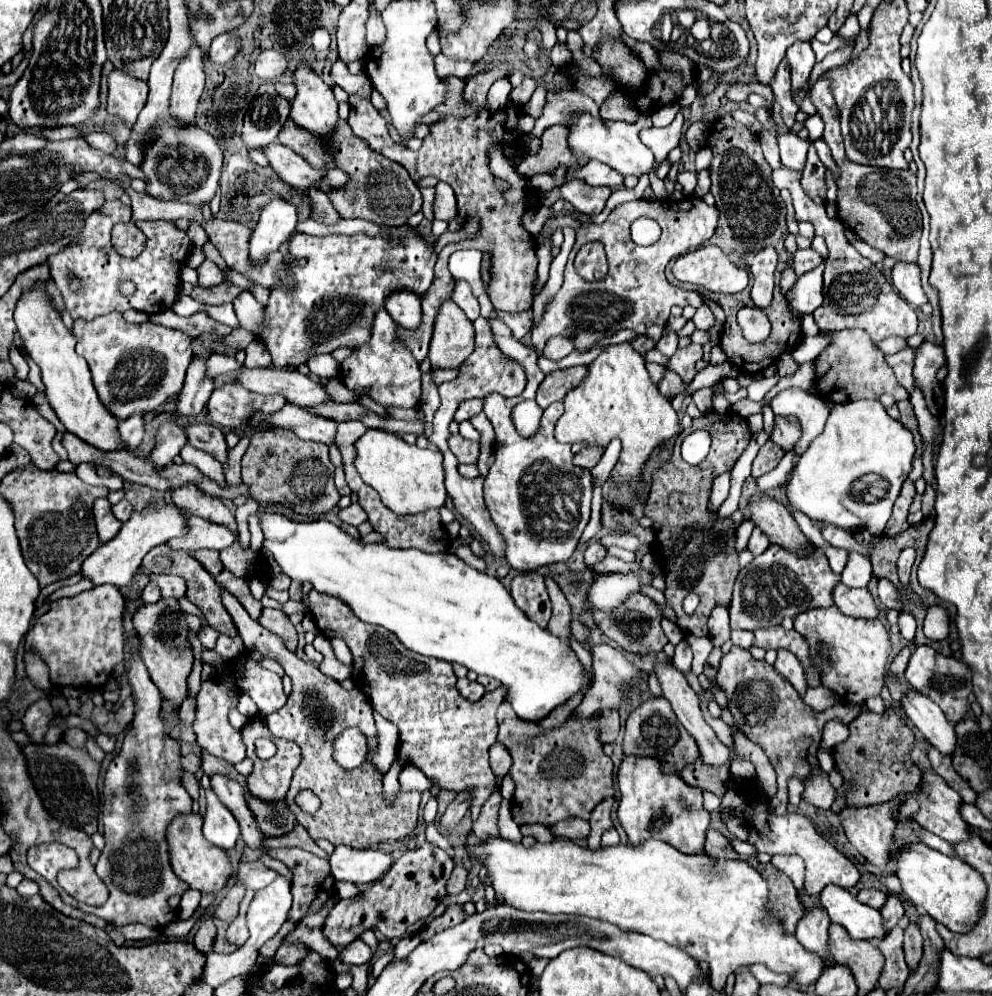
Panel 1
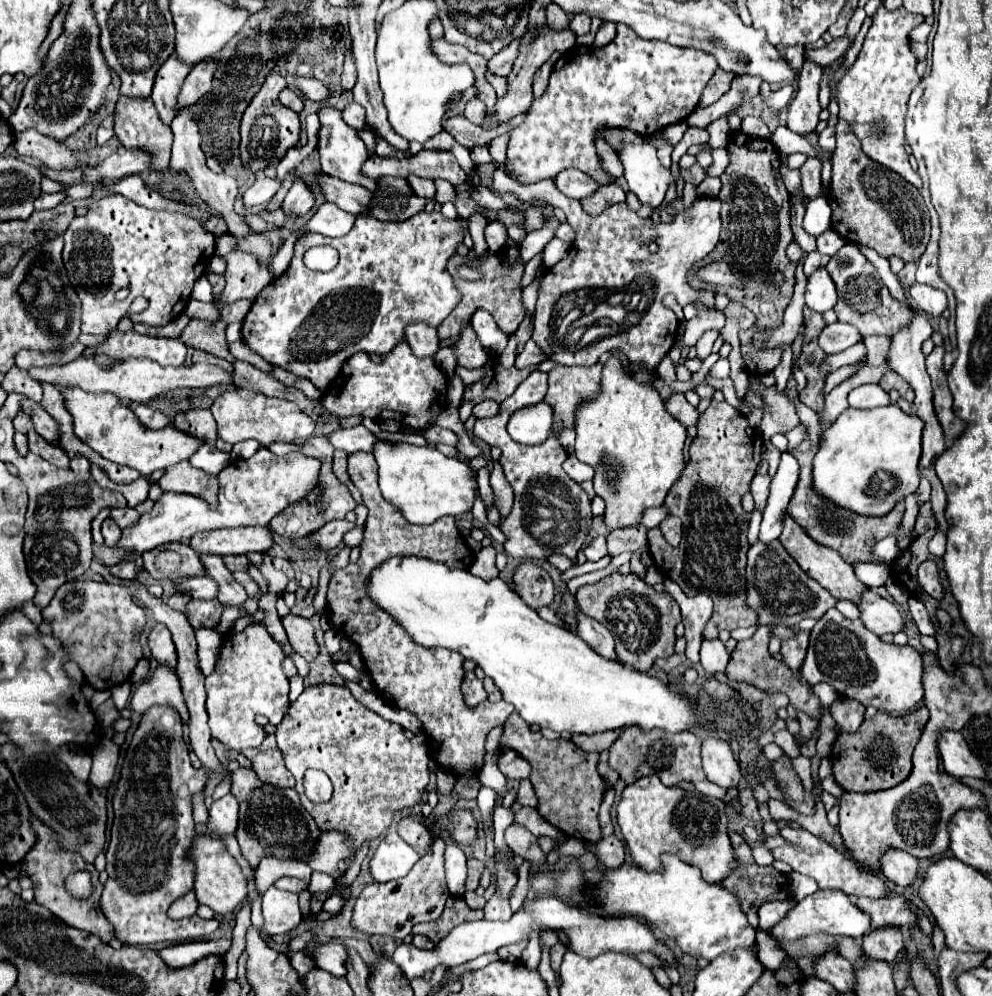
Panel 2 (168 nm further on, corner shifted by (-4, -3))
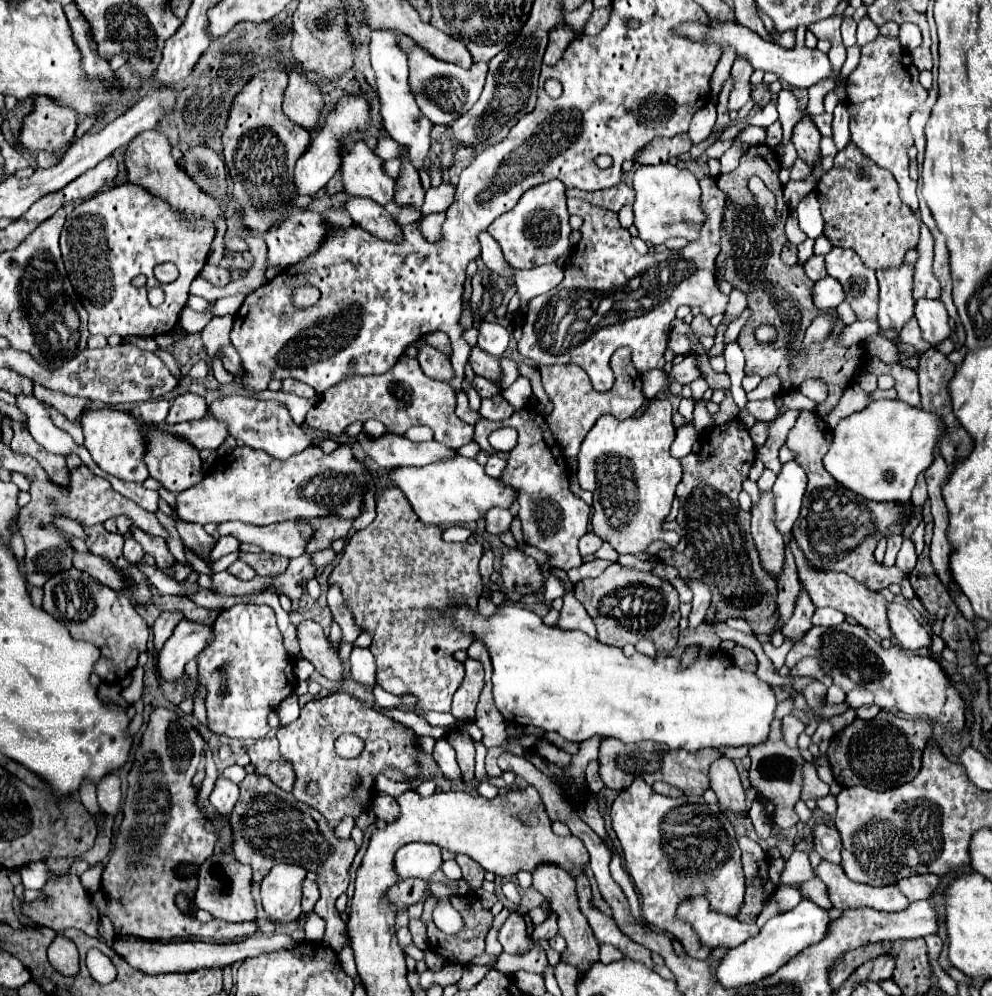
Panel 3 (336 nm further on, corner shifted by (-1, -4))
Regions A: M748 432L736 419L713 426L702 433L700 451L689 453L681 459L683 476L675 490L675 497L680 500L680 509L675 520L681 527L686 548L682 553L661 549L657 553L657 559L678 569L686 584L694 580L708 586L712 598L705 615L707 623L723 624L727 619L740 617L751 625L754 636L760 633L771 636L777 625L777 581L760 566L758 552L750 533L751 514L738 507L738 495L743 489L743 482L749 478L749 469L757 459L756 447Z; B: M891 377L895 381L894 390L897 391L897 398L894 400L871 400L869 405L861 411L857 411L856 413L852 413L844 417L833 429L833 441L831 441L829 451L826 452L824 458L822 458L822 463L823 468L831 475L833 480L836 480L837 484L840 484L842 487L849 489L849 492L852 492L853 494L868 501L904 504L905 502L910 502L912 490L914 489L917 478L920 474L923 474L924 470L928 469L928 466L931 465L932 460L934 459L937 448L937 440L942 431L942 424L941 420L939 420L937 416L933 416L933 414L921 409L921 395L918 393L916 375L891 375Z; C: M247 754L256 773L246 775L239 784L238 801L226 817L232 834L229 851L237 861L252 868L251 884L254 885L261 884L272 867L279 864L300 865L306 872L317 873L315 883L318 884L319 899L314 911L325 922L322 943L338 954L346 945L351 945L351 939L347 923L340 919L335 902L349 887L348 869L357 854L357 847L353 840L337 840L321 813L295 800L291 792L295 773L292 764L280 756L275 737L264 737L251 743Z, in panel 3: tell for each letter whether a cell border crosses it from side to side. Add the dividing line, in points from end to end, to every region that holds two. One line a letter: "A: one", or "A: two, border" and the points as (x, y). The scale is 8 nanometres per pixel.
A: one
B: two, border (896, 398), (912, 406), (920, 407)
C: two, border (256, 773), (264, 774), (281, 788), (290, 791)

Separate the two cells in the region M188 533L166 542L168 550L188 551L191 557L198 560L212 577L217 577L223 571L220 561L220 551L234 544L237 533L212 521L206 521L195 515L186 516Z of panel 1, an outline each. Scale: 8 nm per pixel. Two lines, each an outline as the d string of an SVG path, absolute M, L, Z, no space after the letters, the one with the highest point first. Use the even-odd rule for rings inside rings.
M195 515L186 516L188 533L182 537L175 537L166 542L168 550L198 551L216 550L218 552L234 544L237 533L212 521L206 521Z
M198 550L190 552L191 557L198 560L212 577L217 577L223 571L223 564L220 561L220 552L216 550Z

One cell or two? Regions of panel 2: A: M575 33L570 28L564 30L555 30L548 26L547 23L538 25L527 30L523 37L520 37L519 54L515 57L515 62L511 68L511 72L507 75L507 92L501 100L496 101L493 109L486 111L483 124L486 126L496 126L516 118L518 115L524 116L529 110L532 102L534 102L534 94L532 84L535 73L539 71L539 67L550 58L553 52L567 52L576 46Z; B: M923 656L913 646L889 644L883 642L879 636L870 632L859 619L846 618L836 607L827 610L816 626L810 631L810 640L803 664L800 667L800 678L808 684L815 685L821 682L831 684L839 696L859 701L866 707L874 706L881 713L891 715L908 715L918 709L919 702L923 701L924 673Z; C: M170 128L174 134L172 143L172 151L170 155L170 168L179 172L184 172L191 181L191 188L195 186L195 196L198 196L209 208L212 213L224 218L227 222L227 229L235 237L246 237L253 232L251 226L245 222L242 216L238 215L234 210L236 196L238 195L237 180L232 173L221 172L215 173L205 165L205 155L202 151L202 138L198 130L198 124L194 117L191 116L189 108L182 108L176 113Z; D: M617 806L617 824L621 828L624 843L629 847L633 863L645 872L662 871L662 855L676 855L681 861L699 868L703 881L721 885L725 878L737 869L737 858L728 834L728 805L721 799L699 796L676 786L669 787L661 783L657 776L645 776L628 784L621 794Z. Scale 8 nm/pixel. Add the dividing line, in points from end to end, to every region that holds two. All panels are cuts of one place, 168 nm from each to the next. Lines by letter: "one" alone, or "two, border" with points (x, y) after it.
A: one
B: one
C: one
D: one

